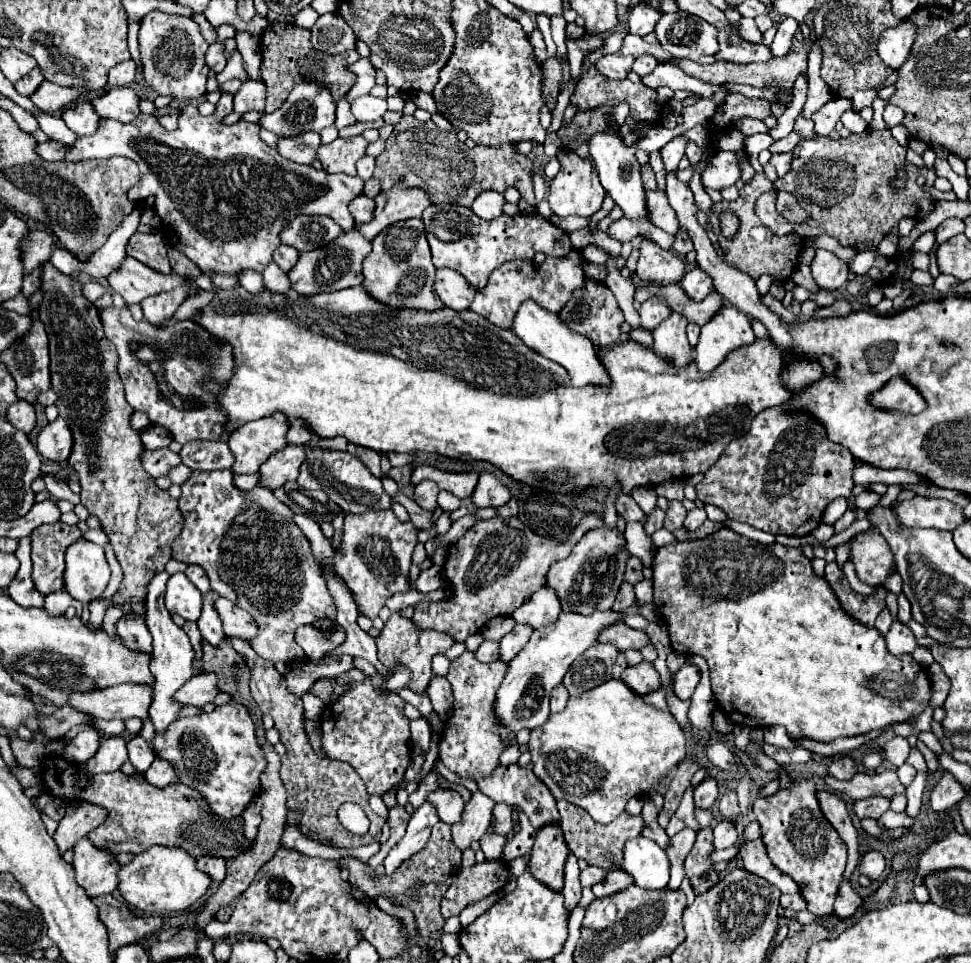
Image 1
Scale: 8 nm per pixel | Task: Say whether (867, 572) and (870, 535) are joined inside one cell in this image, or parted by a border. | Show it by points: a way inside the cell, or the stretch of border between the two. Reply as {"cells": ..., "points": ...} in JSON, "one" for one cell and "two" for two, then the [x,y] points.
{"cells":"one","points":[[866,554]]}

